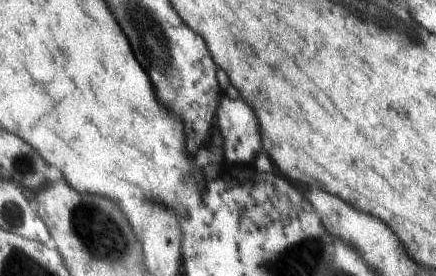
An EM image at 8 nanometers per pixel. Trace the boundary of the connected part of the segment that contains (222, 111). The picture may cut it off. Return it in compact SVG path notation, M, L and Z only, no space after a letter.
M223 93L216 116L223 137L224 163L255 162L262 143L253 109L243 99L233 100Z

